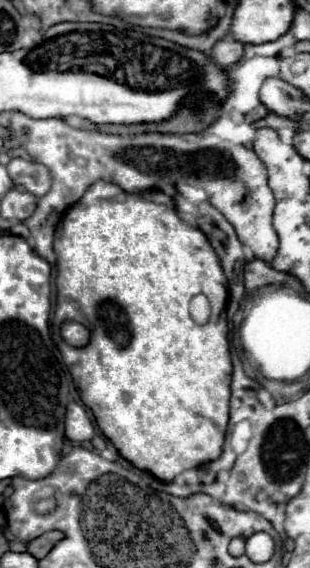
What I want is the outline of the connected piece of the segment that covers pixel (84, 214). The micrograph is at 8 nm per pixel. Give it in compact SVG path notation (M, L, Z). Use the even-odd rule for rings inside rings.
M96 181L86 189L82 199L78 203L74 203L72 207L68 207L66 213L62 215L62 221L58 225L58 233L54 239L54 251L56 251L56 259L58 259L58 275L56 275L58 297L56 297L54 325L58 327L64 321L76 321L76 323L82 323L90 331L90 343L86 347L72 347L64 341L58 341L58 349L62 353L64 365L68 367L68 371L74 379L74 385L80 393L82 403L88 409L92 409L100 431L114 443L114 447L118 449L118 453L124 459L128 459L138 469L144 469L144 471L156 475L162 481L172 481L178 473L184 473L186 469L194 469L206 461L218 459L222 453L222 445L224 445L224 435L226 435L224 431L228 427L232 361L230 361L230 345L228 345L228 337L226 337L228 327L224 321L224 307L226 307L226 295L228 295L226 277L222 273L220 259L216 263L216 253L214 253L212 245L208 243L206 235L198 227L182 221L176 215L176 211L166 205L146 201L136 193L126 193L114 183ZM198 293L206 295L210 301L210 307L212 307L210 319L204 325L198 325L188 313L188 303Z

